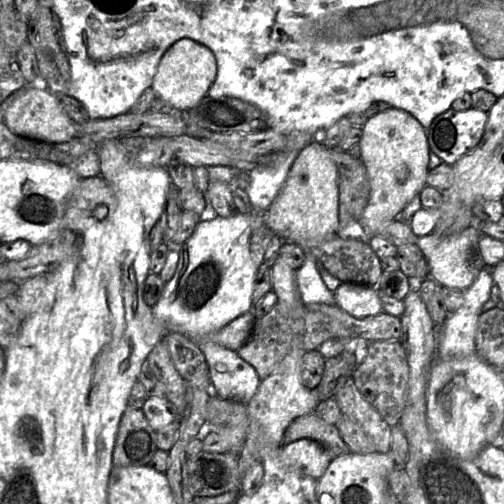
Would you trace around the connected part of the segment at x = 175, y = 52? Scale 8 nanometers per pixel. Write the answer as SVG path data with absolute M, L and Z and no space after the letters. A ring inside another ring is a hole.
M190 38L176 41L161 58L153 78L152 89L156 98L168 102L174 109L188 111L197 106L214 83L217 76L215 55L207 46Z

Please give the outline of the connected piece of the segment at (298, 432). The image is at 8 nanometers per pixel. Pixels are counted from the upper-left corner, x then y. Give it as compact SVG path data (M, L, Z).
M315 413L294 419L284 432L283 444L303 438L320 443L334 458L350 452L336 426L328 424Z

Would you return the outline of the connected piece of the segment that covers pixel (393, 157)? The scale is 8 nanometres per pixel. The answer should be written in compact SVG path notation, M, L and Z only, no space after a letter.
M391 107L373 115L362 129L360 159L367 169L370 195L360 222L370 240L400 216L400 212L426 185L430 147L428 129L424 129L416 118L402 109Z

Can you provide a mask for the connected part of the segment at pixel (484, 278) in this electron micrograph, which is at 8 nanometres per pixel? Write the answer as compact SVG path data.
M493 267L481 270L473 284L463 291L462 306L450 313L440 326L437 356L439 359L475 354L475 334L484 304L491 299Z

